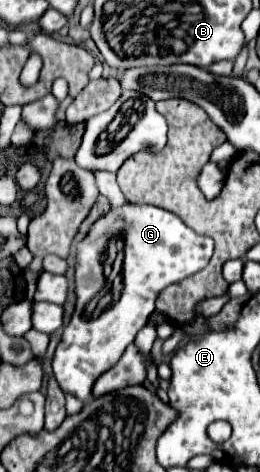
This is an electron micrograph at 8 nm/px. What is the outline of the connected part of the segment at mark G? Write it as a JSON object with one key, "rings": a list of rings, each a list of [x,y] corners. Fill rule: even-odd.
{"rings":[[[124,204],[108,210],[102,218],[98,218],[88,230],[80,252],[76,252],[76,304],[52,358],[52,370],[60,388],[74,394],[82,402],[88,402],[92,398],[90,394],[96,378],[120,360],[126,346],[148,322],[150,314],[154,312],[158,294],[168,284],[176,284],[200,272],[208,264],[212,250],[214,242],[210,238],[192,232],[176,214],[170,214],[168,210],[160,210],[156,206]],[[116,234],[124,238],[124,264],[120,272],[122,292],[116,298],[116,304],[104,304],[104,312],[88,312],[88,308],[92,308],[88,300],[92,300],[92,296],[96,296],[96,292],[104,288],[104,268],[100,264],[100,256],[108,246],[108,240]]]}

